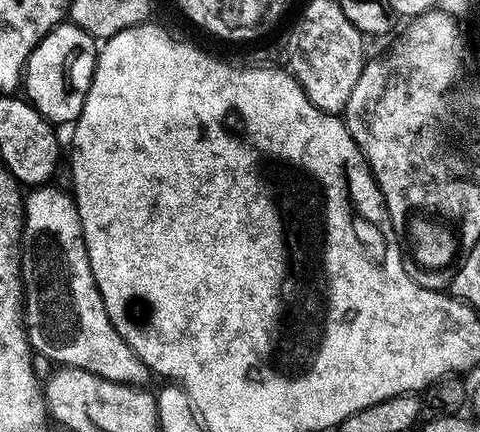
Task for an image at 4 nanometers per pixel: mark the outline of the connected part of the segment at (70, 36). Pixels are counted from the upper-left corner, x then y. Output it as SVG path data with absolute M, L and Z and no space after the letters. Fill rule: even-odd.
M70 20L60 22L39 41L37 48L33 48L33 52L27 57L21 79L22 89L27 89L26 101L52 124L73 124L81 116L81 108L93 80L96 57L96 39Z

